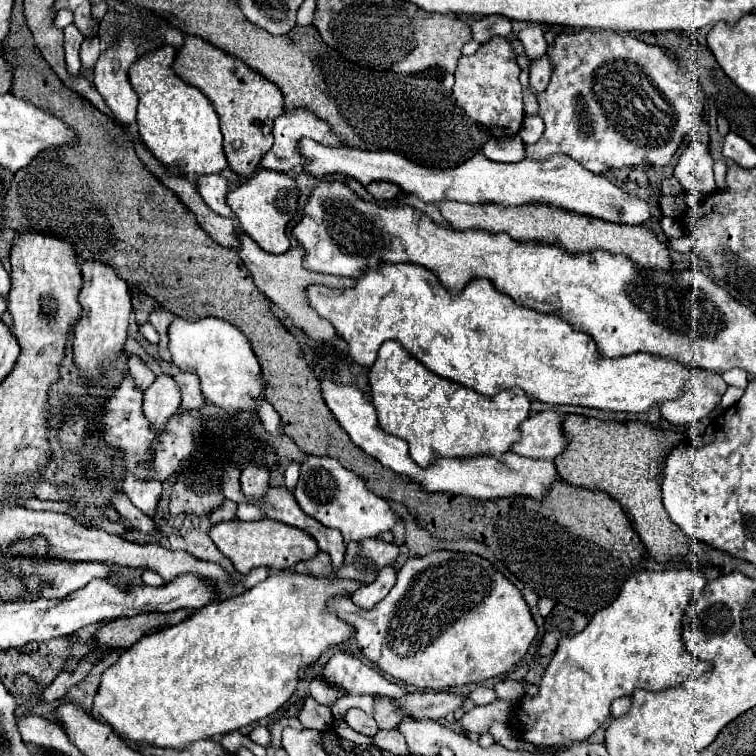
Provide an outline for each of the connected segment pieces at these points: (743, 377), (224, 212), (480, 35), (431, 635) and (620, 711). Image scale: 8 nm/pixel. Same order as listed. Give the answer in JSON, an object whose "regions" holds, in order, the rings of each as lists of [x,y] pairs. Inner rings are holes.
{"regions":[[[[737,370],[725,372],[723,380],[727,382],[727,386],[735,386],[735,388],[741,388],[741,390],[745,390],[745,386],[747,386],[747,374],[745,372],[737,372]]],[[[215,174],[199,176],[197,184],[199,184],[197,190],[199,190],[201,198],[205,200],[205,204],[213,212],[217,212],[217,214],[221,214],[225,218],[233,218],[235,220],[235,212],[231,208],[227,208],[227,202],[225,202],[227,192],[229,192],[229,184],[227,184],[227,180],[223,176],[215,176]]],[[[485,16],[481,20],[475,20],[471,24],[473,40],[479,44],[485,44],[493,36],[509,36],[511,32],[511,20],[505,16]]],[[[437,550],[421,558],[409,558],[397,574],[397,582],[373,610],[357,608],[349,596],[333,596],[327,608],[356,630],[358,648],[365,658],[377,664],[393,678],[417,686],[447,690],[471,682],[485,682],[507,674],[529,650],[537,636],[537,624],[531,610],[515,584],[511,584],[495,566],[477,556],[463,552]]],[[[623,696],[623,698],[617,698],[617,700],[613,702],[611,714],[613,714],[615,718],[621,718],[621,716],[625,716],[625,714],[629,712],[629,708],[631,708],[631,698],[629,698],[629,696]]]]}

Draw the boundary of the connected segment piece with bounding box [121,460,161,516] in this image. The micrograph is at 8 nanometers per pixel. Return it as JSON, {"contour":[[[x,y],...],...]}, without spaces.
{"contour":[[[145,460],[139,464],[145,470],[145,476],[139,478],[133,472],[125,472],[123,474],[123,484],[121,490],[129,496],[129,500],[139,506],[145,514],[155,516],[155,508],[157,508],[157,500],[161,496],[161,482],[155,480],[151,476],[153,472],[153,464],[151,460]]]}

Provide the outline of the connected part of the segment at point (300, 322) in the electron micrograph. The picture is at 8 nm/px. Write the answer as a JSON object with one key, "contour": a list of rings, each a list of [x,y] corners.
{"contour":[[[237,232],[237,240],[239,240],[239,248],[237,248],[237,254],[239,258],[245,262],[247,270],[251,272],[251,276],[255,278],[255,286],[265,294],[269,296],[269,300],[273,304],[277,304],[285,314],[287,318],[295,324],[295,328],[303,330],[307,334],[307,338],[311,340],[331,340],[333,336],[337,336],[335,328],[331,330],[331,322],[325,320],[325,318],[319,318],[319,314],[315,310],[311,310],[311,306],[307,304],[307,298],[303,294],[303,290],[309,286],[309,284],[325,284],[329,288],[347,288],[347,286],[353,286],[353,278],[341,278],[341,276],[331,276],[331,274],[315,274],[311,270],[305,270],[303,268],[303,248],[291,248],[287,250],[285,254],[269,254],[265,250],[259,248],[259,244],[255,244],[255,240],[245,234],[245,232]]]}

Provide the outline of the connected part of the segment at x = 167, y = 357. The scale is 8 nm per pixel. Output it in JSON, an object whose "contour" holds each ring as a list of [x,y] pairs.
{"contour":[[[155,308],[149,316],[149,322],[155,326],[155,330],[159,332],[159,356],[165,360],[165,362],[171,362],[171,354],[167,350],[167,328],[171,324],[171,318],[173,314],[165,308]]]}

